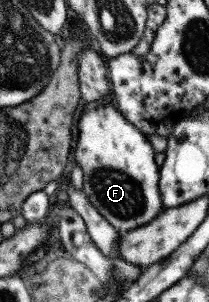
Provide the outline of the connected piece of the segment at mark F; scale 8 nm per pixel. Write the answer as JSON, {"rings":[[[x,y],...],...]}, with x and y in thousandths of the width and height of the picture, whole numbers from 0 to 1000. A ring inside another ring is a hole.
{"rings":[[[536,331],[411,348],[373,401],[373,470],[354,513],[364,546],[397,566],[402,619],[388,632],[478,702],[478,712],[565,762],[593,772],[612,762],[646,762],[656,752],[708,742],[775,705],[785,685],[775,685],[761,639],[766,553],[737,530],[737,490],[694,440],[593,391],[593,377],[565,364]]]}

